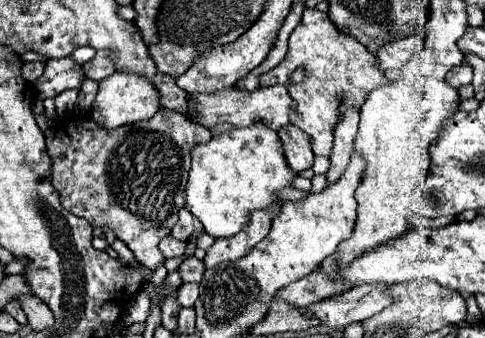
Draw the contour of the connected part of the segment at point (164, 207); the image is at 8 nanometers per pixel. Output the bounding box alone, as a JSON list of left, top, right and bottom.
[47,109,211,269]

